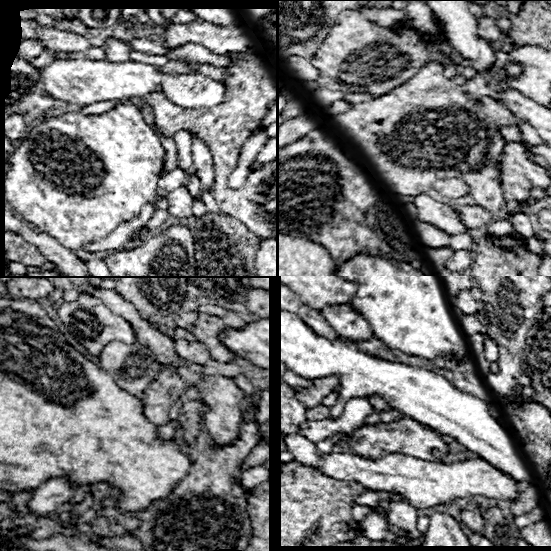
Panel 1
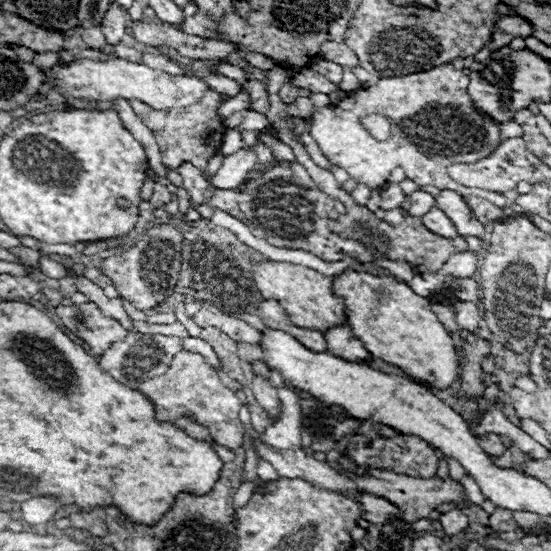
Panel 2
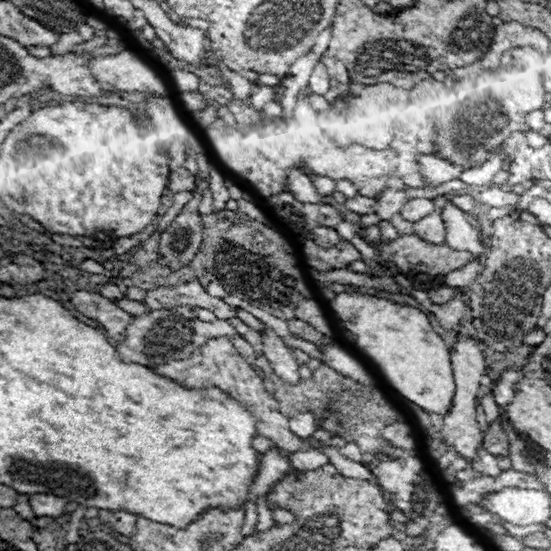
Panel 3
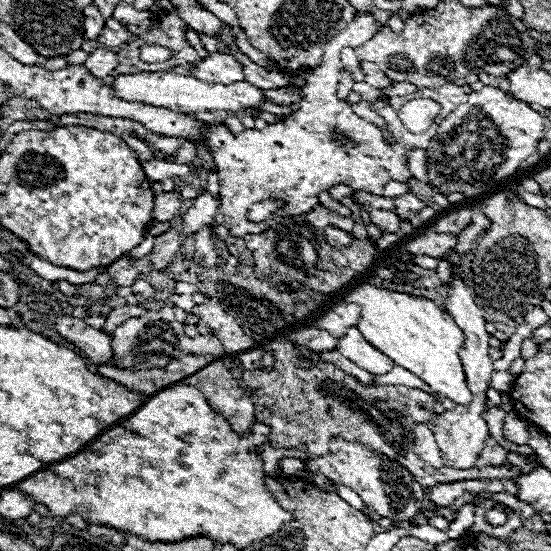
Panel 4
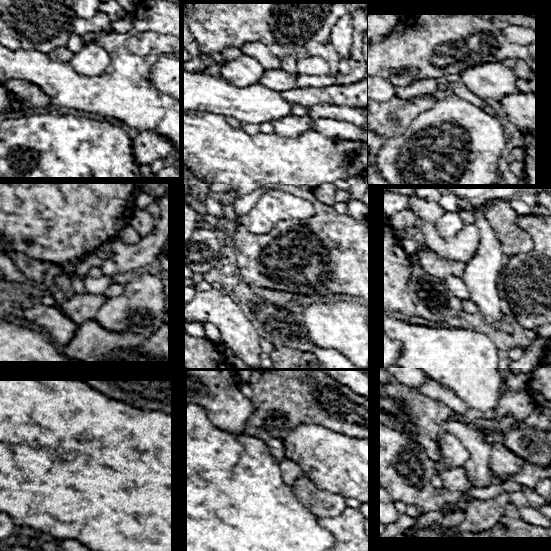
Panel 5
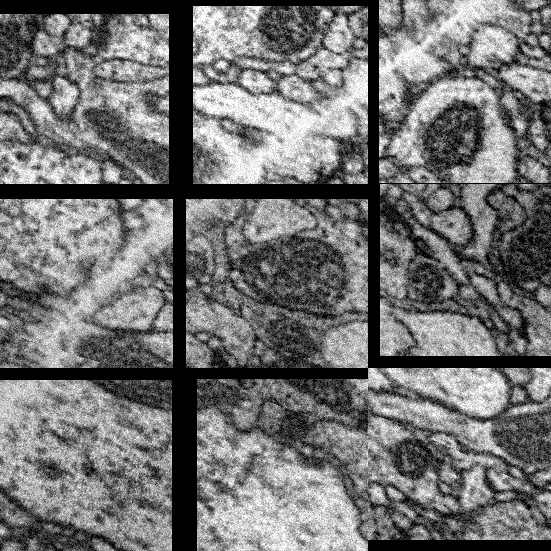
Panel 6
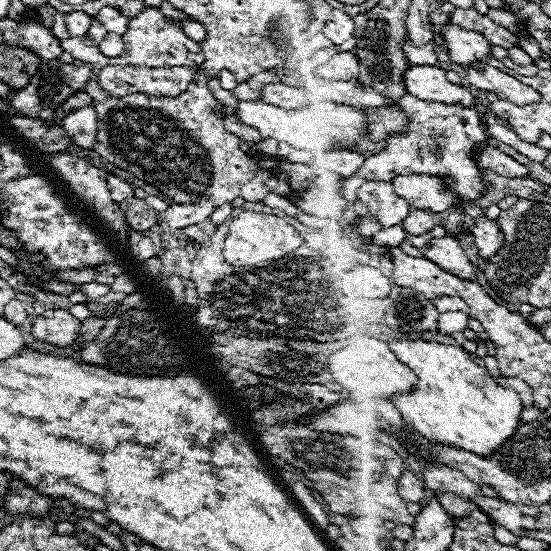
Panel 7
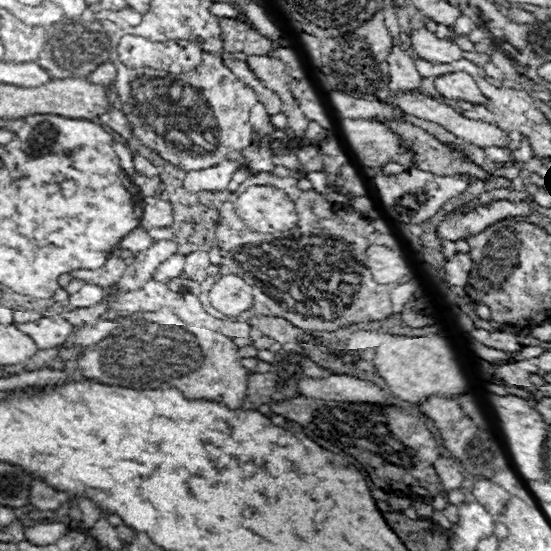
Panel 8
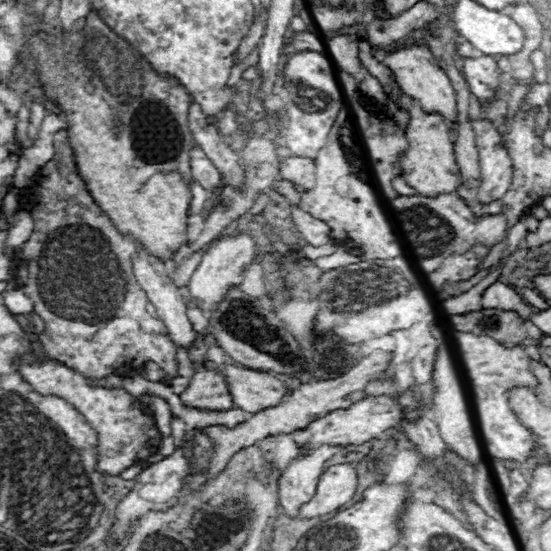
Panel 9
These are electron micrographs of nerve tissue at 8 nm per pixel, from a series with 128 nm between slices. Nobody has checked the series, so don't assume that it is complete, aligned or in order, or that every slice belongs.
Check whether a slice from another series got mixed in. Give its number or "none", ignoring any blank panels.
9

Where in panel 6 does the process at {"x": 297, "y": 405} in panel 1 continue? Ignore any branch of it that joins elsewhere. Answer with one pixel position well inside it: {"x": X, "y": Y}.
{"x": 197, "y": 315}

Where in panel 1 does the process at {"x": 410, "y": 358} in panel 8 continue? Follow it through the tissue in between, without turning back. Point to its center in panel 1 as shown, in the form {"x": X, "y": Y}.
{"x": 304, "y": 271}

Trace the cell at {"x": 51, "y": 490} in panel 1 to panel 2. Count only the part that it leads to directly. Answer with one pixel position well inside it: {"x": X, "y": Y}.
{"x": 39, "y": 511}

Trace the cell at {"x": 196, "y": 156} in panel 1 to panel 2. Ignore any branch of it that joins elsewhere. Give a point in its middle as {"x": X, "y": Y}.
{"x": 195, "y": 183}

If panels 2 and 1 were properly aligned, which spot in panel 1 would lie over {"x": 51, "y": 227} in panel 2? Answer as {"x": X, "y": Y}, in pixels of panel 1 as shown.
{"x": 68, "y": 228}

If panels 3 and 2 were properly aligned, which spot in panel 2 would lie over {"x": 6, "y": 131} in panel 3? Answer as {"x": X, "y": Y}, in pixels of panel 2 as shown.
{"x": 4, "y": 136}

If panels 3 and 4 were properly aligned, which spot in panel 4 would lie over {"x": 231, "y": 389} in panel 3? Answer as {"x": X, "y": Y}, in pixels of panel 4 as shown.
{"x": 204, "y": 394}

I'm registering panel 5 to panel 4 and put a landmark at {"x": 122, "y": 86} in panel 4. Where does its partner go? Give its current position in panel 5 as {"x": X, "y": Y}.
{"x": 114, "y": 74}

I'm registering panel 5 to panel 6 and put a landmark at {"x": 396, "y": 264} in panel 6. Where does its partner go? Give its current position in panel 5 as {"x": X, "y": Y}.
{"x": 404, "y": 290}

